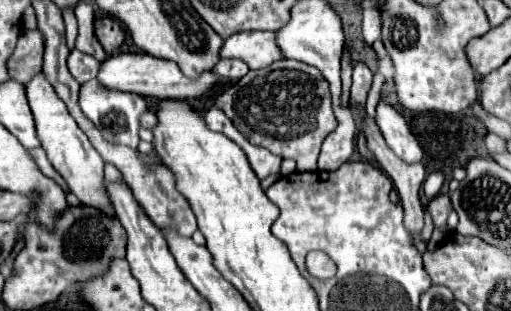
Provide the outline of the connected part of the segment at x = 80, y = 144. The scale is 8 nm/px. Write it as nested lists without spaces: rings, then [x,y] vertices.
[[[42,71],[36,73],[26,83],[26,97],[28,97],[28,105],[32,109],[34,121],[36,121],[38,139],[42,141],[42,147],[48,153],[52,167],[64,177],[70,191],[82,203],[88,203],[88,205],[98,207],[100,211],[104,211],[108,215],[114,215],[114,209],[108,203],[108,195],[104,191],[104,161],[100,159],[100,155],[92,147],[92,143],[88,143],[88,137],[84,135],[84,131],[80,131],[78,123],[72,119],[64,101],[56,95],[52,83],[46,81],[46,75]]]

